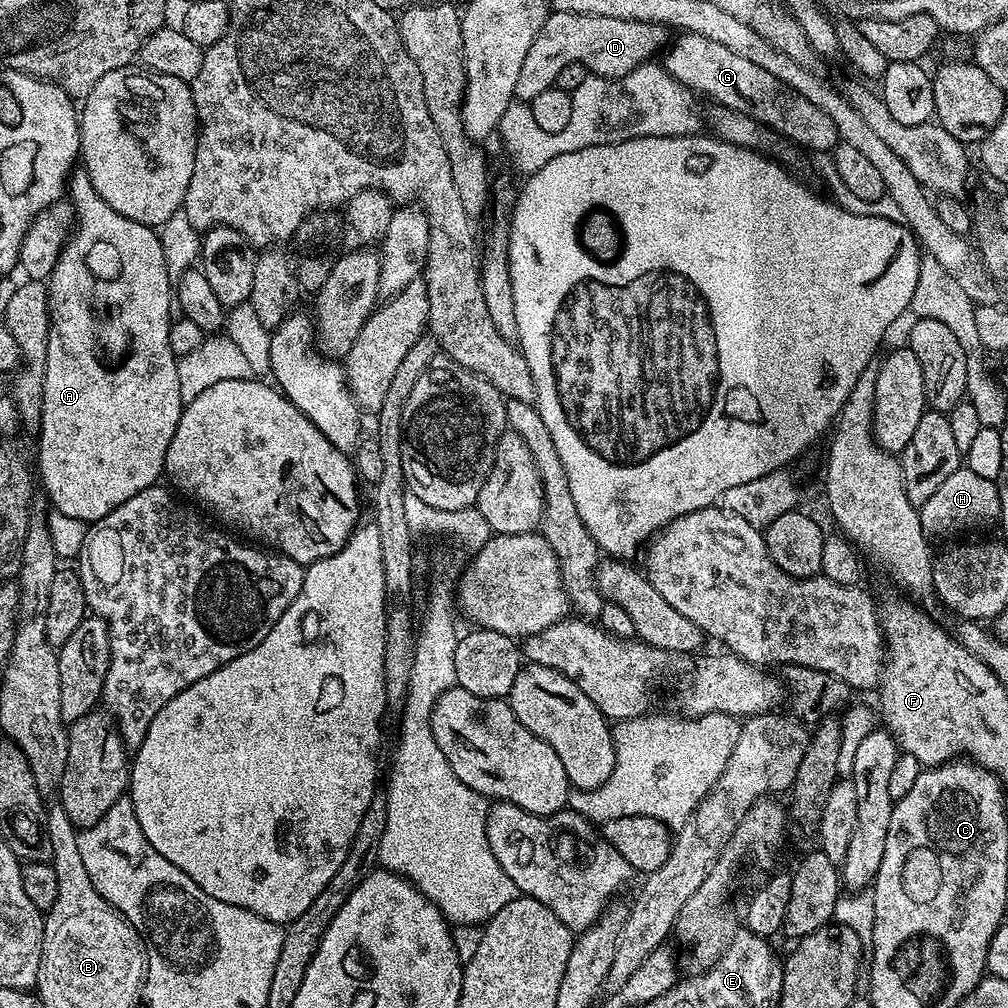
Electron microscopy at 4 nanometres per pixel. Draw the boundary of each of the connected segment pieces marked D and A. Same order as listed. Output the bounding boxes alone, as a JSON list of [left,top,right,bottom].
[[516,12,669,102],[34,170,182,522]]

